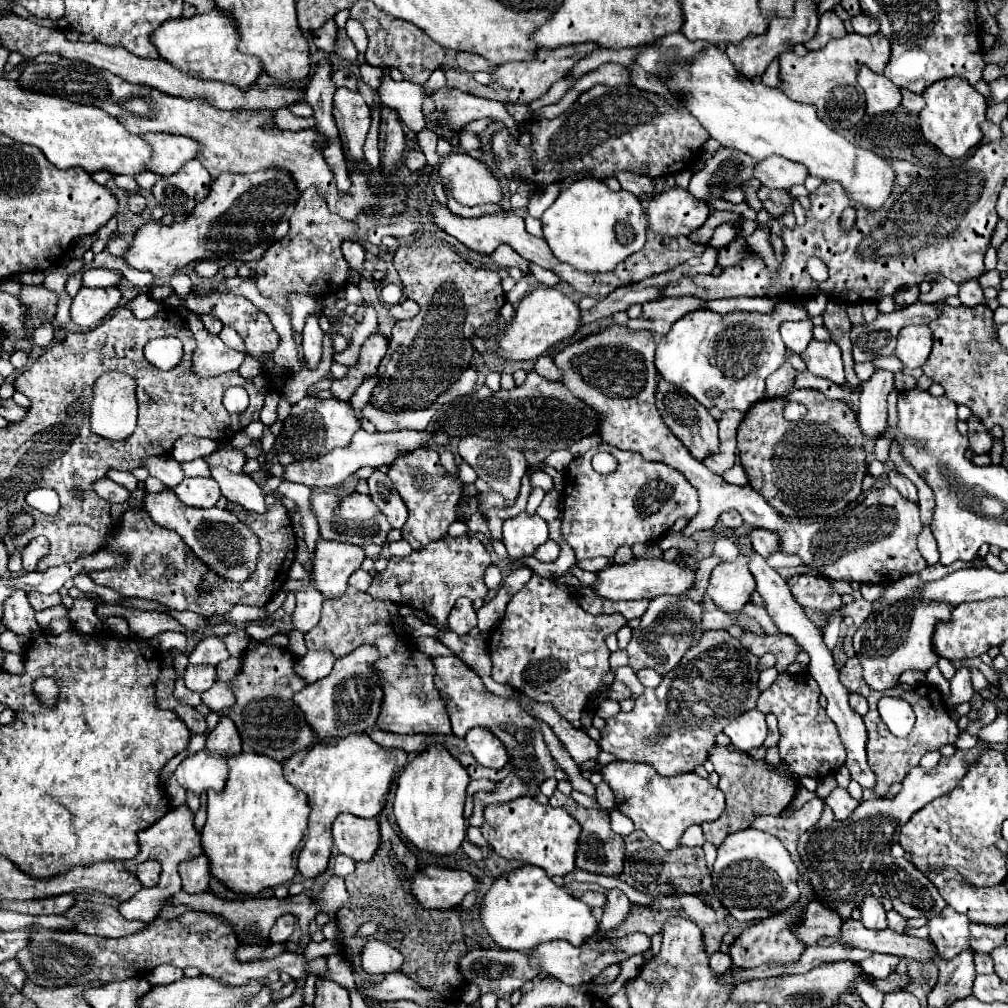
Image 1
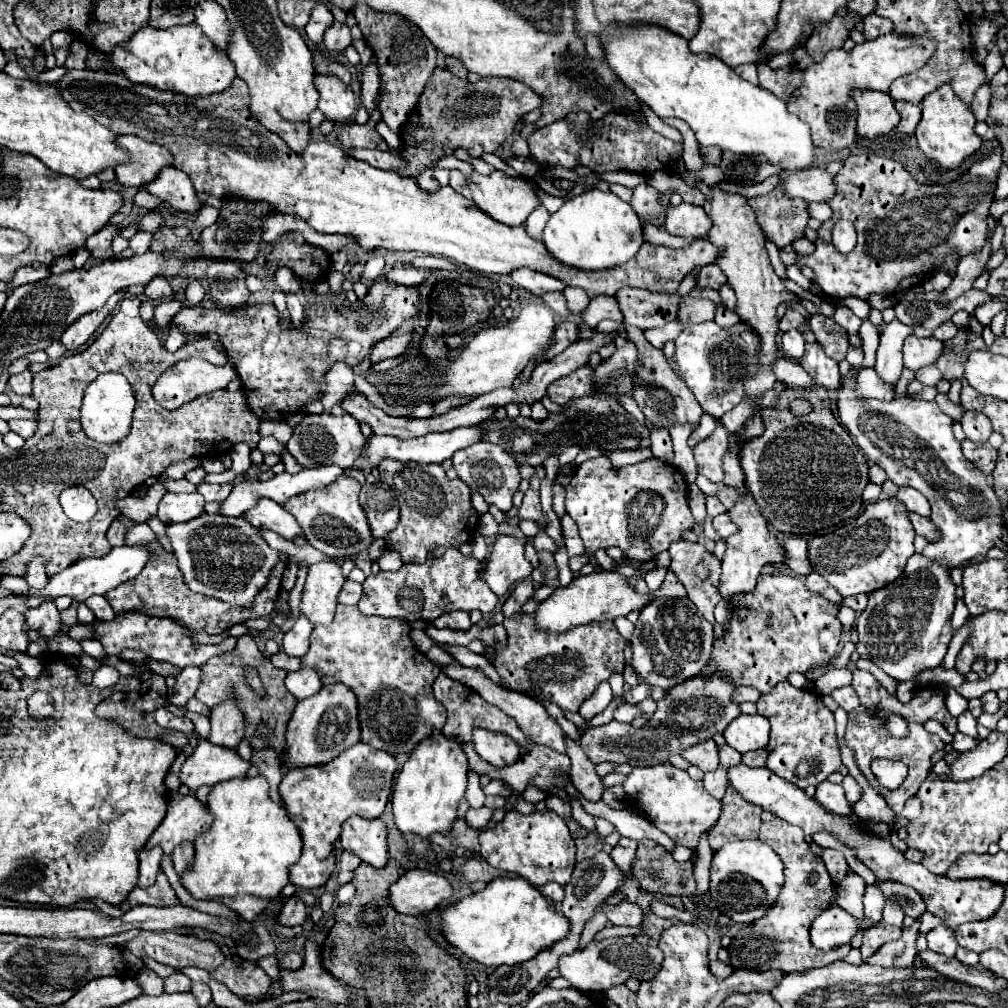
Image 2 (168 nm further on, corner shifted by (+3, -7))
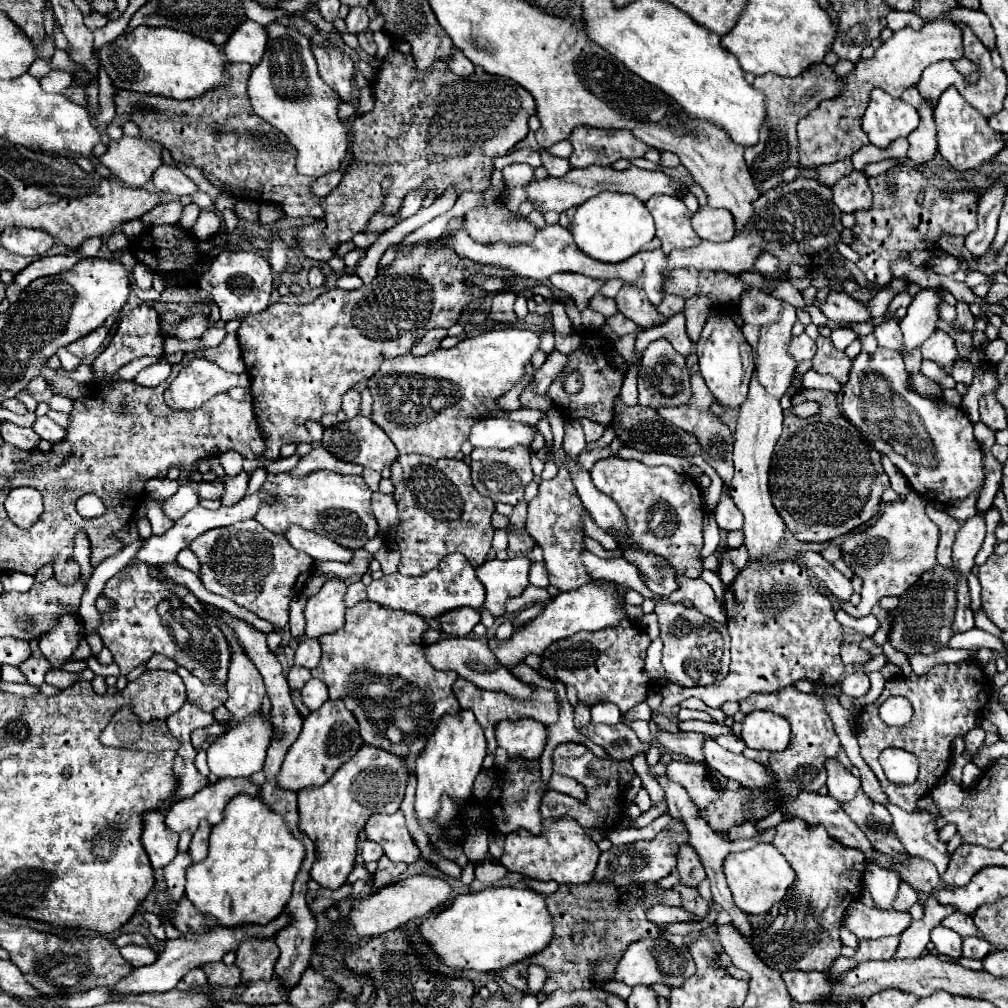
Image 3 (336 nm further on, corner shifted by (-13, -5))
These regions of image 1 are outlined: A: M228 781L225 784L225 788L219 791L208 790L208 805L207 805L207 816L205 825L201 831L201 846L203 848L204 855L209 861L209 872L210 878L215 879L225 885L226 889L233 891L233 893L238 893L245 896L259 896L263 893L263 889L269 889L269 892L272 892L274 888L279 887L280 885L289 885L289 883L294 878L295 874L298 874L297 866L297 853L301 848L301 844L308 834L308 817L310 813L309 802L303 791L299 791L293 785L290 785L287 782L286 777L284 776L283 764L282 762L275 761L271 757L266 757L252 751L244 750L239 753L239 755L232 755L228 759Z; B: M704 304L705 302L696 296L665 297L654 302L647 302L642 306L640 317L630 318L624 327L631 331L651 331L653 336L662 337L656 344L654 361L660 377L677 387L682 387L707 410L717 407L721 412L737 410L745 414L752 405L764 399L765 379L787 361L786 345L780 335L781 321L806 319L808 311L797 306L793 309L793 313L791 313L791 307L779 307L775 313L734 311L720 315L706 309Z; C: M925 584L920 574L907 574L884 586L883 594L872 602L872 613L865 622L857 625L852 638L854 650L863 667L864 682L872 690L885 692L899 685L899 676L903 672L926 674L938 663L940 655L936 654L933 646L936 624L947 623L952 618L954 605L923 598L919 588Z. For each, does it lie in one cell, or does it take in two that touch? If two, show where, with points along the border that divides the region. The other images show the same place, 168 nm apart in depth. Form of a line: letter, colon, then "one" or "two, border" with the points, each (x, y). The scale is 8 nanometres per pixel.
A: one
B: two, border (704, 308), (687, 312), (661, 336)
C: one

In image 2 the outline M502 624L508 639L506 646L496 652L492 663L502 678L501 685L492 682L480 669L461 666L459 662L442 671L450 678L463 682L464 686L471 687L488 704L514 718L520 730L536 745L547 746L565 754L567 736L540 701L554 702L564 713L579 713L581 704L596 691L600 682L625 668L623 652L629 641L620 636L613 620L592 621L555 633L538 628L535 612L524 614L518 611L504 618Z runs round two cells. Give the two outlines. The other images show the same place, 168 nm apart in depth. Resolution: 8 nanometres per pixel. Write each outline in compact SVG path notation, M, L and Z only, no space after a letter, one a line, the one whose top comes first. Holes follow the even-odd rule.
M516 612L513 616L504 618L502 622L506 628L508 639L506 646L496 652L493 665L499 677L502 678L501 686L504 689L527 694L535 700L548 700L565 712L579 713L579 708L595 691L598 684L608 680L615 671L625 668L624 648L629 641L616 630L613 620L603 622L592 621L589 624L578 625L564 632L545 632L536 624L535 612L524 614Z
M459 662L443 668L442 671L450 676L450 678L463 682L464 686L471 687L472 691L480 694L481 698L484 698L488 704L496 706L496 708L502 710L506 715L514 718L520 730L523 730L524 734L527 734L528 738L532 739L536 745L547 746L548 748L552 748L552 750L556 750L556 752L560 752L560 754L567 752L566 734L564 734L556 719L546 712L546 708L544 708L539 700L535 700L528 697L527 694L521 694L518 691L504 689L503 686L492 682L480 669L461 666Z

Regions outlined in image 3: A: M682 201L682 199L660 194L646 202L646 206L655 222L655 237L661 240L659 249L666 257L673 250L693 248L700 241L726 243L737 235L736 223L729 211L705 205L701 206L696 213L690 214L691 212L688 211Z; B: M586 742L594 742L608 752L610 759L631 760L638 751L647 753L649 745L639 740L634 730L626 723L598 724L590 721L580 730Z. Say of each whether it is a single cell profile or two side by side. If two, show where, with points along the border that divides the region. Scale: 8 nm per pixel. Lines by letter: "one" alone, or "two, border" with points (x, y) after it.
A: two, border (693, 214), (690, 218), (690, 225), (701, 240)
B: one

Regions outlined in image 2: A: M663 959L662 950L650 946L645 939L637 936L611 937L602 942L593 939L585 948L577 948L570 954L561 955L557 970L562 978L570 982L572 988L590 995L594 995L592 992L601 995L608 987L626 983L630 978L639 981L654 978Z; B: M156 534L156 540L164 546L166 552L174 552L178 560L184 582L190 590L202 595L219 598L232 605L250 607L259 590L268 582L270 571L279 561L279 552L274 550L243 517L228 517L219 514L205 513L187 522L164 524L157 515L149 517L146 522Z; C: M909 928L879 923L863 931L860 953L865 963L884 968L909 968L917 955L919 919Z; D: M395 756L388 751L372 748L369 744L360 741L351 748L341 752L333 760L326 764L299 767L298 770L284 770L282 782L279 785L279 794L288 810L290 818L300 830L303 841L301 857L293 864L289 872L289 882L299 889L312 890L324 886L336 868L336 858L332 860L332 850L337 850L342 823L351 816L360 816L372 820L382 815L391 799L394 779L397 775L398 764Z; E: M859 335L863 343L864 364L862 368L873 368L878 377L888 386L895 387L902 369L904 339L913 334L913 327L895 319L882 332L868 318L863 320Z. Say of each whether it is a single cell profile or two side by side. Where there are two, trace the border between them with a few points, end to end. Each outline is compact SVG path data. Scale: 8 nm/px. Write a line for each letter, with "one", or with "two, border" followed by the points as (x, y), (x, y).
A: one
B: two, border (165, 524), (165, 533), (173, 551)
C: two, border (902, 928), (902, 934), (899, 938), (884, 943), (865, 961)
D: one
E: two, border (880, 332), (876, 350), (873, 367)

